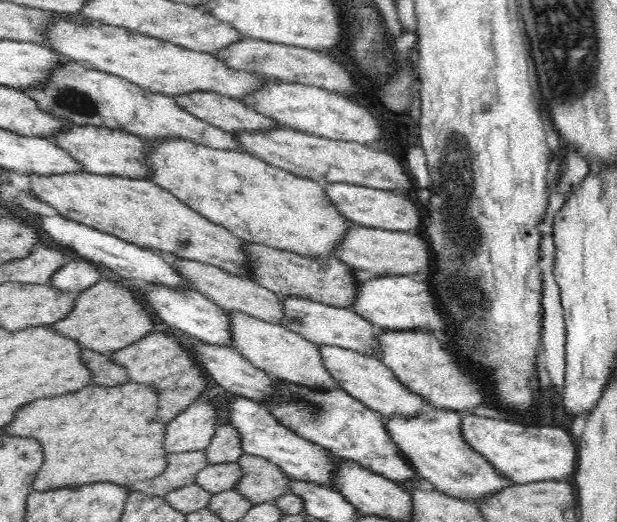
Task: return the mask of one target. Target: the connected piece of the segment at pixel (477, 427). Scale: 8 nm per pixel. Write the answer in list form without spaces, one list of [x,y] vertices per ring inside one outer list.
[[[470,414],[462,418],[462,437],[504,476],[516,484],[562,481],[573,475],[578,450],[568,431],[546,424],[525,424]]]

